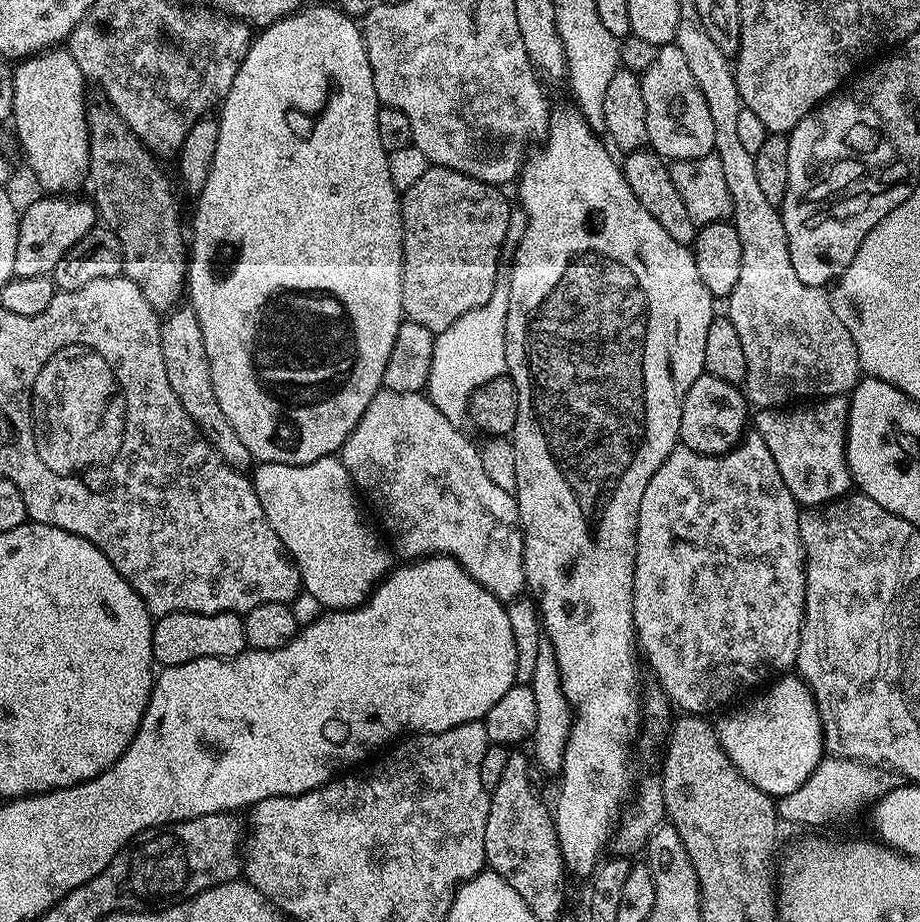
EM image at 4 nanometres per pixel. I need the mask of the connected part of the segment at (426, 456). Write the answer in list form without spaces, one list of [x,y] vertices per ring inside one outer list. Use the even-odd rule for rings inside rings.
[[[381,387],[380,392],[374,394],[370,406],[366,406],[366,414],[362,414],[350,438],[346,438],[340,447],[338,458],[344,463],[344,469],[363,499],[368,499],[376,507],[386,536],[388,531],[391,551],[397,557],[404,556],[400,558],[411,562],[426,556],[449,556],[464,567],[474,582],[490,590],[490,594],[499,600],[519,600],[526,585],[524,534],[520,530],[520,511],[516,509],[515,495],[490,482],[478,448],[460,430],[432,404],[427,395],[418,392],[398,394]]]

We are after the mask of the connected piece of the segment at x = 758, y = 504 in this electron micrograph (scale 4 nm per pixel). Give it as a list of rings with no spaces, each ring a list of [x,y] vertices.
[[[754,430],[745,431],[742,442],[720,456],[707,456],[678,446],[666,458],[666,462],[654,470],[654,478],[650,478],[650,483],[646,485],[646,494],[642,494],[642,506],[638,510],[632,617],[636,623],[636,639],[643,653],[645,650],[648,654],[648,660],[664,686],[663,693],[675,705],[677,703],[684,708],[682,710],[685,713],[716,712],[723,704],[730,703],[739,692],[748,692],[756,687],[759,689],[765,682],[771,681],[777,674],[787,673],[795,665],[800,649],[800,631],[804,625],[806,598],[804,543],[800,537],[801,511],[794,494],[790,494],[786,482],[782,482],[782,474],[778,474],[778,462],[774,462],[770,446],[766,446],[762,434]]]

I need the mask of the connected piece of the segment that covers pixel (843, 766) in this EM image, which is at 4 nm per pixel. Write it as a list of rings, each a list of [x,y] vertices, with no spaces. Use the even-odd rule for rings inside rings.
[[[825,758],[821,760],[820,765],[814,770],[814,774],[810,774],[810,778],[806,778],[806,782],[802,782],[802,786],[798,786],[798,790],[794,790],[794,794],[786,794],[776,800],[776,814],[781,821],[784,820],[788,824],[812,824],[816,820],[816,816],[836,816],[839,812],[852,812],[855,808],[864,808],[875,805],[876,801],[889,791],[890,784],[884,781],[883,767],[875,764],[865,764],[862,760],[846,760],[843,758]]]

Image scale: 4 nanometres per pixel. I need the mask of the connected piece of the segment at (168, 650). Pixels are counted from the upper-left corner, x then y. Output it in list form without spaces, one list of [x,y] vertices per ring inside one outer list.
[[[175,612],[159,617],[152,625],[152,658],[161,669],[198,658],[227,660],[245,648],[244,621],[235,612]]]

